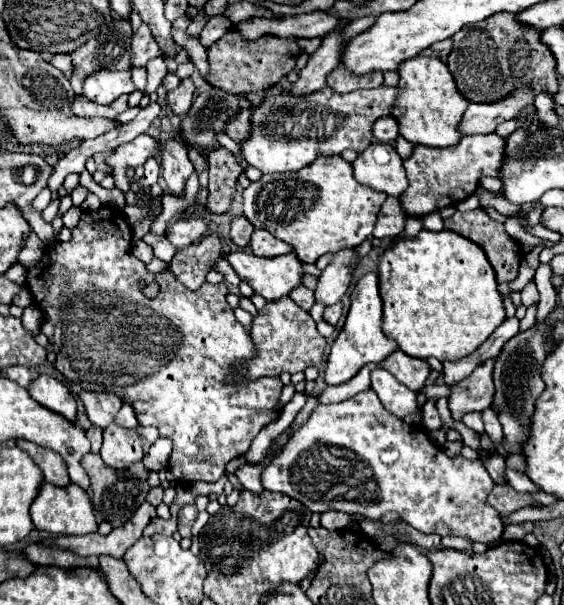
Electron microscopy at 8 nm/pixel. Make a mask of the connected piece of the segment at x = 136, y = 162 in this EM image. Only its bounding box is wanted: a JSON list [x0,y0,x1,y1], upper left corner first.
[105,134,159,192]

